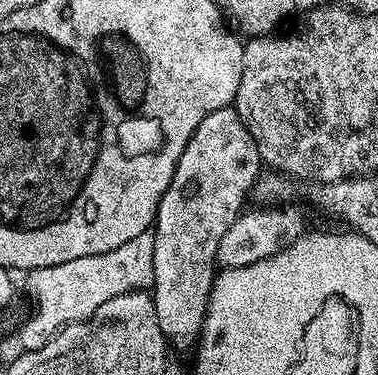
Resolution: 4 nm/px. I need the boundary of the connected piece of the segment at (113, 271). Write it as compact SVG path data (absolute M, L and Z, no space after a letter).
M145 231L132 237L127 244L120 245L120 249L29 272L30 289L38 303L38 312L21 322L21 326L26 328L26 343L21 348L25 351L42 349L67 324L82 323L90 319L95 315L96 309L113 297L123 295L124 292L149 288L154 282L154 252L155 235L152 231Z

